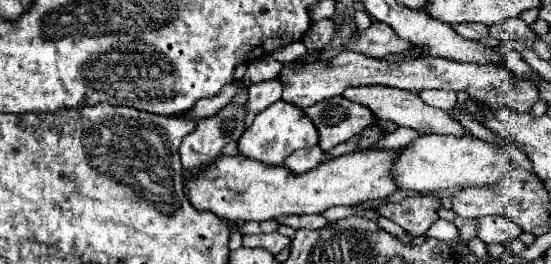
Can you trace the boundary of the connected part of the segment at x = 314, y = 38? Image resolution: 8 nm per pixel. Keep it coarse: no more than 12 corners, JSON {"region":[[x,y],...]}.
{"region":[[333,19],[311,25],[303,35],[307,49],[325,47],[337,33]]}

